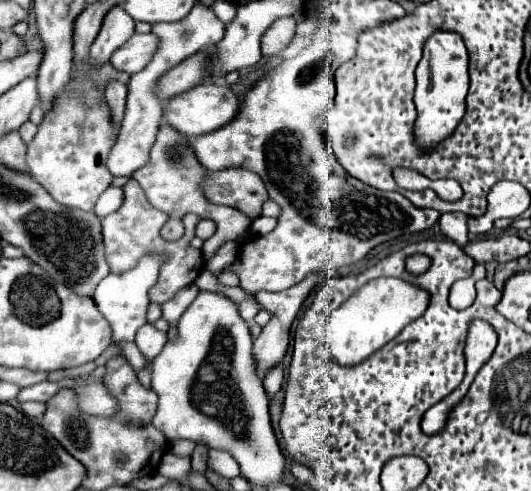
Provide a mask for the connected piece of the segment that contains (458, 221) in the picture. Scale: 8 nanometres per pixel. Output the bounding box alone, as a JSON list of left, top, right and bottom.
[440,214,468,246]

